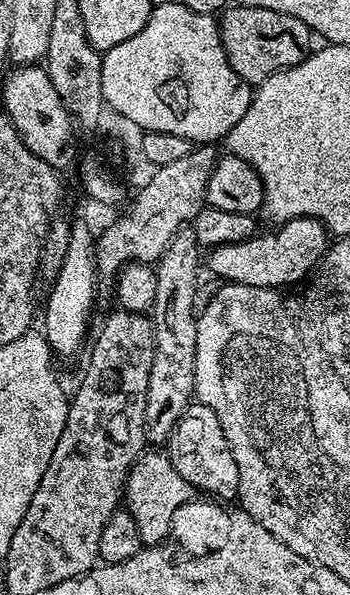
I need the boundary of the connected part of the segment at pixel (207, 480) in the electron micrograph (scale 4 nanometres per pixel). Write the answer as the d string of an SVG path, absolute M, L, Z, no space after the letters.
M193 403L180 417L180 422L168 436L166 452L174 471L192 485L193 490L202 492L212 499L224 503L232 503L238 497L238 463L234 463L234 455L230 451L230 443L226 443L226 435L222 431L222 423L218 423L218 415L210 411L208 405Z

